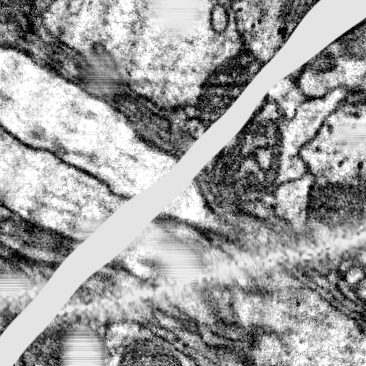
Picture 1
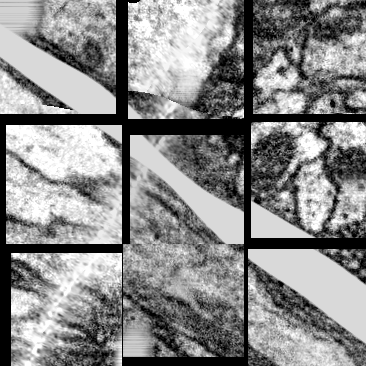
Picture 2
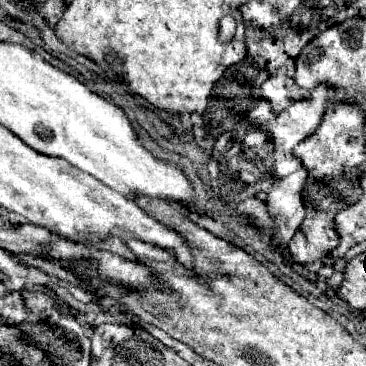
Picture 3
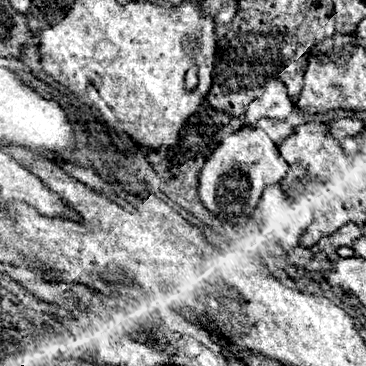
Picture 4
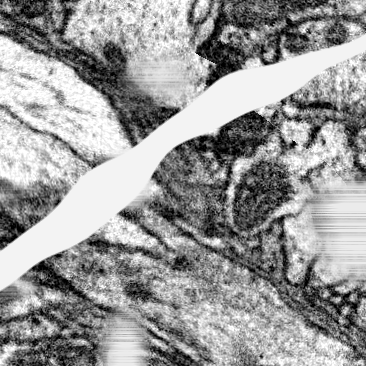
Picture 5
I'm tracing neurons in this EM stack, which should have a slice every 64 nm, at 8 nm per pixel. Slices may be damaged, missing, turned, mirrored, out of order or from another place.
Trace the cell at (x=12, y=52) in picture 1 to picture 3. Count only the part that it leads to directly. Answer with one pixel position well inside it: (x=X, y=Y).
(x=46, y=108)

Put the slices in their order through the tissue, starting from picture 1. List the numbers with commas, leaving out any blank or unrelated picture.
1, 3, 5, 2, 4

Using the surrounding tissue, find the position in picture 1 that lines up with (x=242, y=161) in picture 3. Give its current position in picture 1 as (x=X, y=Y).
(x=244, y=172)

